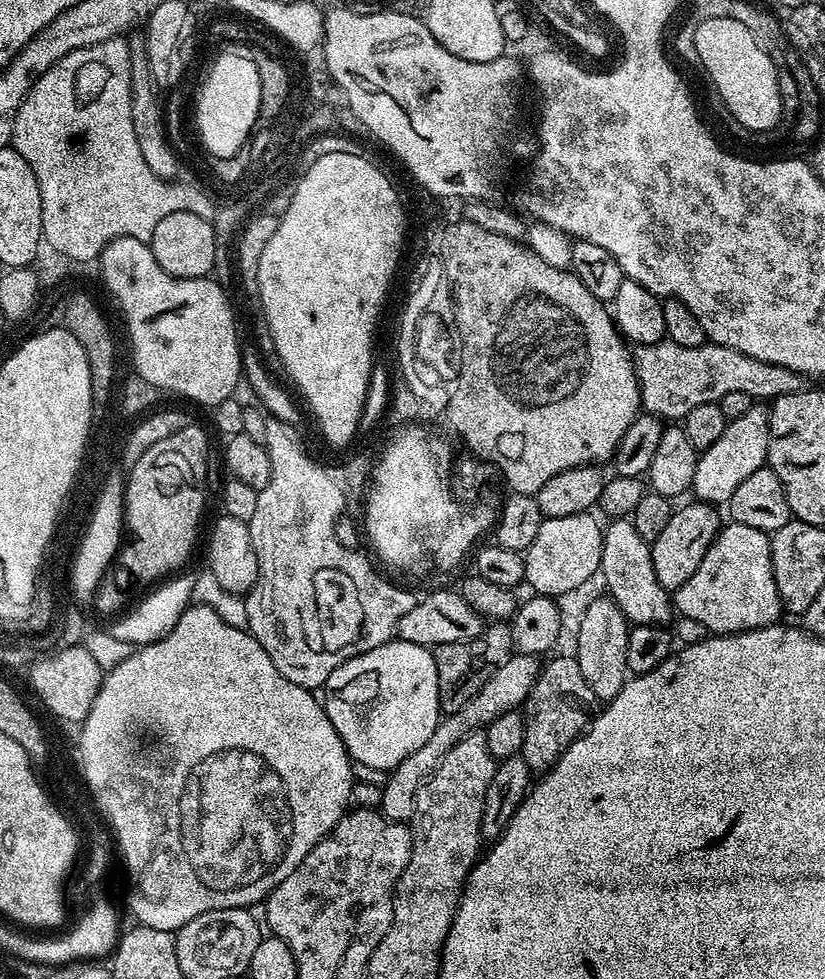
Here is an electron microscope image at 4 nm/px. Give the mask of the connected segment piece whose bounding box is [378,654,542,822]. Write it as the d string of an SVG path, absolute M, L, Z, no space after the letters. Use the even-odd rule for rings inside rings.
M512 654L505 664L497 663L492 669L486 686L482 686L482 690L474 694L474 698L470 698L470 702L466 702L462 710L445 715L434 730L434 734L430 734L426 746L414 750L410 758L402 758L398 767L387 773L388 781L380 792L380 804L378 803L379 811L384 813L384 817L401 822L411 821L416 815L418 790L432 777L434 770L446 758L446 754L450 754L450 750L462 737L483 729L502 714L517 711L527 701L534 682L540 677L541 667L541 661L537 657L519 654Z

